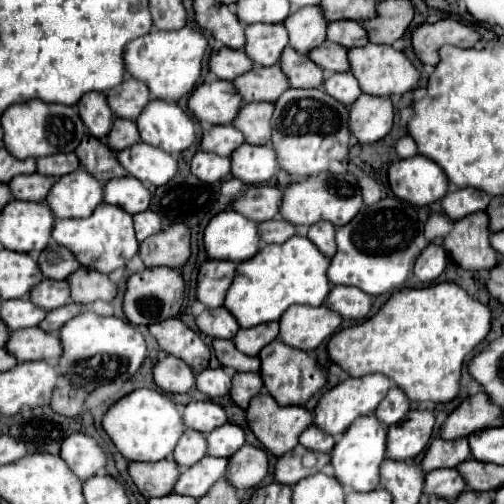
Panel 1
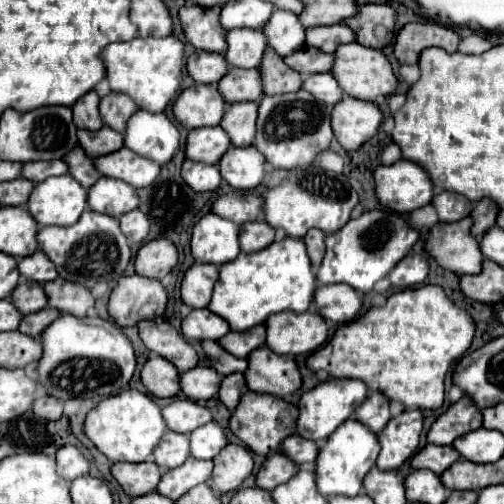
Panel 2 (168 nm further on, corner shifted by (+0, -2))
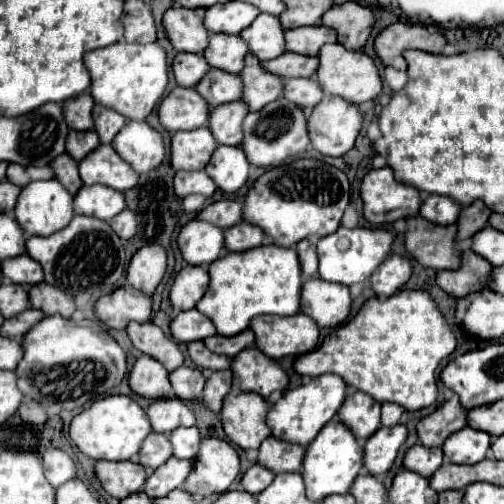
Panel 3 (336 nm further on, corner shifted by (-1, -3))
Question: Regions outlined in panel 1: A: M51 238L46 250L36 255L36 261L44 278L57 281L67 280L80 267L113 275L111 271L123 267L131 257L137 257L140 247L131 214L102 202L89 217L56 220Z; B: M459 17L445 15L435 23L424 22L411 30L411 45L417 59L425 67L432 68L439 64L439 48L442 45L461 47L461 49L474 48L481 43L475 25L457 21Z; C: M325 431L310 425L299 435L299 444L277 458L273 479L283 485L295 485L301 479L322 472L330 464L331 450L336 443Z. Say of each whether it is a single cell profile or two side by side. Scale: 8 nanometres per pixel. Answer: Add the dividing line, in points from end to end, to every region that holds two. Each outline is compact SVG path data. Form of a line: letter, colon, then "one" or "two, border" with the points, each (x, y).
A: two, border (52, 240), (54, 239), (62, 246), (68, 248), (80, 266)
B: one
C: two, border (299, 444), (311, 450), (329, 454)

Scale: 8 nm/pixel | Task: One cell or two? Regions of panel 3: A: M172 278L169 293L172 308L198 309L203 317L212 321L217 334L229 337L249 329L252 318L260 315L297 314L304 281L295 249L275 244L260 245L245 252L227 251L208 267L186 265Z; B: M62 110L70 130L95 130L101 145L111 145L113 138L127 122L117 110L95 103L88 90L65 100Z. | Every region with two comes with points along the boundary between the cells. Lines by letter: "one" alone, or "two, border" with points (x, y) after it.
A: two, border (207, 267), (206, 271), (209, 282), (207, 288), (197, 300), (195, 307)
B: two, border (95, 103), (91, 108), (93, 129)

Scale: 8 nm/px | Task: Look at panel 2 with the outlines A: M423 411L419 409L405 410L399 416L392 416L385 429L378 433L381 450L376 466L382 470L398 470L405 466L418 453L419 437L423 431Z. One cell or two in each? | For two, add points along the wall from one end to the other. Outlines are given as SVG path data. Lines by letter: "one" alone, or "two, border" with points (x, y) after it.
A: one

